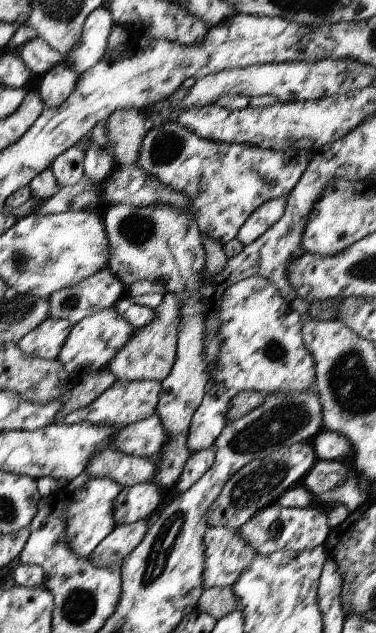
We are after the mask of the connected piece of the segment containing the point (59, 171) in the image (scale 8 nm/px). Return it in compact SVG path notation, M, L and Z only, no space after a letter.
M72 146L61 153L50 167L60 187L75 186L85 177L83 161L85 151L82 147Z

